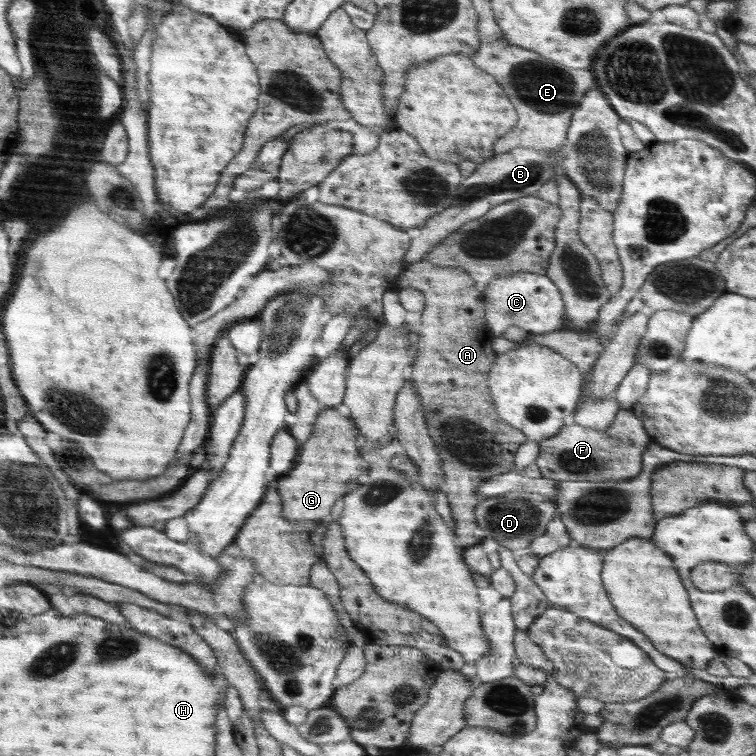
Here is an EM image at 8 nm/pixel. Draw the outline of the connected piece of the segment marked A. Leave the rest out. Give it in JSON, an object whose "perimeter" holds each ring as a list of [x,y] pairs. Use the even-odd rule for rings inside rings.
{"perimeter":[[[420,260],[407,265],[399,276],[396,276],[395,288],[402,289],[412,287],[424,293],[425,306],[422,310],[421,323],[418,325],[416,335],[416,360],[410,368],[407,380],[413,385],[413,390],[420,400],[420,405],[424,410],[425,423],[432,438],[442,470],[446,476],[452,476],[458,480],[460,490],[456,490],[454,496],[447,496],[452,510],[452,517],[455,523],[456,546],[460,550],[472,545],[480,544],[482,537],[480,532],[476,534],[474,530],[479,530],[474,522],[474,502],[479,502],[478,494],[464,490],[464,488],[478,488],[480,482],[492,478],[499,474],[506,474],[515,470],[514,457],[519,447],[527,442],[524,434],[511,428],[502,421],[491,402],[490,392],[486,386],[486,372],[489,372],[496,352],[491,348],[494,335],[487,325],[484,316],[484,304],[482,289],[475,287],[474,280],[464,272],[462,268],[442,268],[436,264],[430,264],[428,260]]]}

